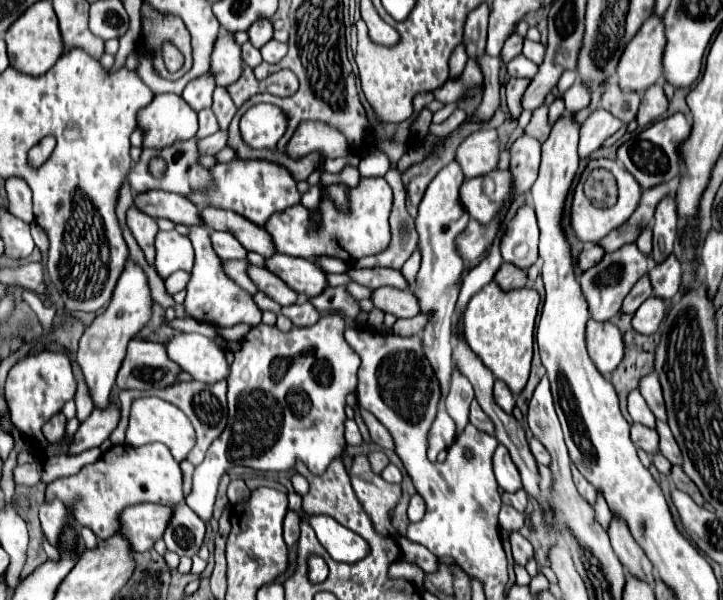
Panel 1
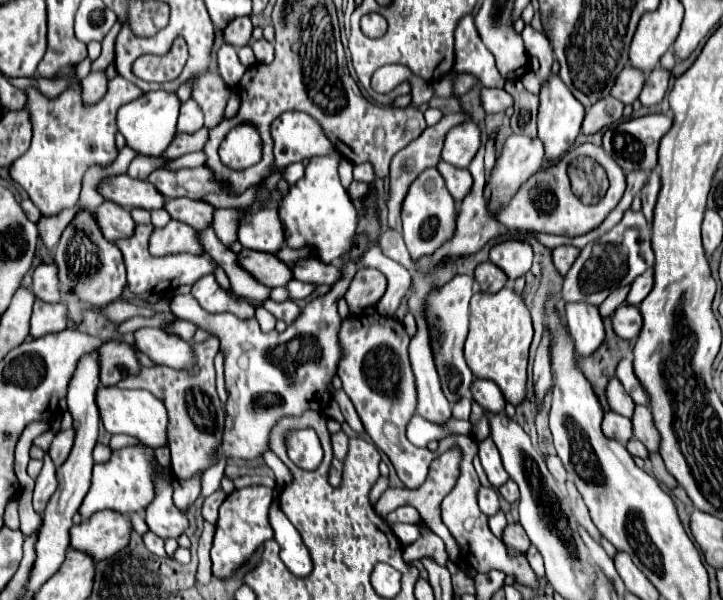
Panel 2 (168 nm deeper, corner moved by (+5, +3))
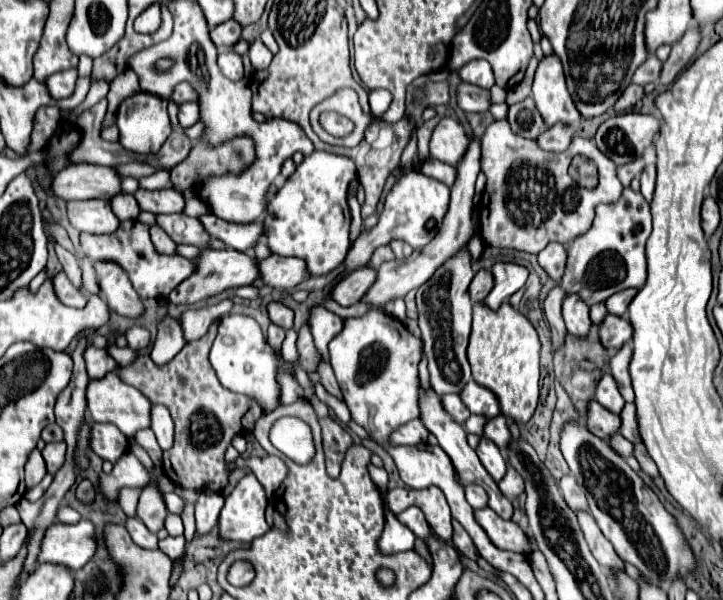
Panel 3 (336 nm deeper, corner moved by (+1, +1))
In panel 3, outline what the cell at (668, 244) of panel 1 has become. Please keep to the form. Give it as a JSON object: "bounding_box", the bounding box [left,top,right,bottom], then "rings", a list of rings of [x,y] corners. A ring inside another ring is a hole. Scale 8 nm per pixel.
{"bounding_box":[640,164,656,202],"rings":[[[648,164],[640,174],[640,192],[650,202],[654,194],[654,182],[656,182],[656,166]]]}

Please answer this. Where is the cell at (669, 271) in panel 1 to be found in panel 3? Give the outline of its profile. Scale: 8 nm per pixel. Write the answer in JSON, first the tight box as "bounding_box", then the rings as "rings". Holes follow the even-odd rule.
{"bounding_box":[606,288,636,316],"rings":[[[628,288],[628,290],[620,290],[616,294],[612,294],[612,298],[606,300],[606,308],[608,308],[608,314],[614,314],[614,316],[624,316],[624,312],[628,310],[628,304],[630,300],[636,296],[636,288]]]}

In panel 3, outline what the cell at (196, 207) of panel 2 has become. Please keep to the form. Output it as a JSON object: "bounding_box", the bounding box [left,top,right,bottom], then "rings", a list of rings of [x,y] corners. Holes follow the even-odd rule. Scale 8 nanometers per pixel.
{"bounding_box":[134,188,184,214],"rings":[[[138,188],[134,192],[134,198],[140,206],[140,210],[152,212],[152,214],[172,214],[184,210],[184,198],[176,190],[144,190]]]}

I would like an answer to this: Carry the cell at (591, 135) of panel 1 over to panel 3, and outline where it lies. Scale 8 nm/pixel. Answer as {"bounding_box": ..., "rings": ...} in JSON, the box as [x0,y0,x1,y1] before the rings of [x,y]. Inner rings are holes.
{"bounding_box":[614,84,644,112],"rings":[[[630,84],[628,90],[626,90],[626,92],[620,96],[620,100],[616,102],[614,110],[616,110],[616,112],[624,112],[624,110],[628,110],[630,106],[634,106],[642,96],[644,96],[644,86],[640,86],[640,84]]]}

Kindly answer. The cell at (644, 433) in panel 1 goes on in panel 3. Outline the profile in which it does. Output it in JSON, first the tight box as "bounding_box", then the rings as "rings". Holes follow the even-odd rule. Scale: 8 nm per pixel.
{"bounding_box":[586,400,620,440],"rings":[[[596,400],[588,402],[588,412],[586,412],[586,426],[588,430],[602,438],[608,440],[614,432],[618,432],[620,428],[620,418],[608,410],[604,410]]]}

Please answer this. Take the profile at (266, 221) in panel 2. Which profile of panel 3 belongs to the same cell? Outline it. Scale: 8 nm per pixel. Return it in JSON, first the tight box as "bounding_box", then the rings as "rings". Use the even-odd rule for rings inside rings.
{"bounding_box":[198,214,264,252],"rings":[[[204,214],[198,218],[208,230],[210,238],[222,240],[228,248],[238,252],[250,252],[256,244],[256,240],[264,234],[262,224],[232,224],[216,218],[214,214]]]}

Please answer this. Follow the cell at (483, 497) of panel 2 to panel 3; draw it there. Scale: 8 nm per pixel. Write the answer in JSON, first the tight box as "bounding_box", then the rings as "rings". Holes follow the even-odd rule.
{"bounding_box":[466,484,488,508],"rings":[[[468,484],[466,488],[466,500],[472,508],[484,508],[488,504],[488,496],[484,494],[484,488],[482,486],[476,486],[476,484]]]}

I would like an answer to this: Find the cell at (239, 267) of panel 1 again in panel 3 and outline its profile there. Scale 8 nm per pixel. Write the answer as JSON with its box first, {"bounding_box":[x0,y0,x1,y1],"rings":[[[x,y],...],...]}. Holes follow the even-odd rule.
{"bounding_box":[80,220,194,300],"rings":[[[124,220],[122,226],[112,234],[80,234],[80,246],[84,256],[92,262],[116,262],[128,274],[134,290],[142,300],[146,298],[168,298],[170,290],[176,288],[182,280],[186,280],[194,272],[194,264],[188,258],[178,254],[160,254],[148,234],[148,226],[138,220]]]}

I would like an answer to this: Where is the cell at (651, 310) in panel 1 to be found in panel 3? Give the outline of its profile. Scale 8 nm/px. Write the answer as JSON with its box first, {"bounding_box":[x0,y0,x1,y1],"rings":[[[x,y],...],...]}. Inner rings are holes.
{"bounding_box":[598,314,632,350],"rings":[[[608,314],[608,316],[602,320],[602,324],[600,324],[598,336],[600,336],[600,342],[602,342],[608,350],[610,350],[610,348],[620,348],[620,346],[624,346],[624,342],[628,342],[628,340],[632,338],[632,326],[630,326],[628,320]]]}

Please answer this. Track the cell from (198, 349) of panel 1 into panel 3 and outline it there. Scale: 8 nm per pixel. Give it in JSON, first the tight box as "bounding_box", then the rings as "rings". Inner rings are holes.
{"bounding_box":[126,326,150,350],"rings":[[[132,326],[126,330],[126,340],[132,350],[144,350],[150,344],[150,332],[140,326]]]}

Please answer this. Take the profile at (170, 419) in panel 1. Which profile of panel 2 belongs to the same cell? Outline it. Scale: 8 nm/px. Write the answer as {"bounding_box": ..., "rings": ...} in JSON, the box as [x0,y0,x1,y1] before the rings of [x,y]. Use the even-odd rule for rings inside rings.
{"bounding_box":[96,386,168,448],"rings":[[[100,386],[96,392],[96,404],[100,410],[100,418],[104,428],[110,434],[126,434],[138,438],[142,444],[152,448],[162,448],[168,442],[166,428],[168,428],[168,412],[164,408],[164,402],[156,396],[152,396],[148,390],[120,390],[116,386],[104,388]]]}

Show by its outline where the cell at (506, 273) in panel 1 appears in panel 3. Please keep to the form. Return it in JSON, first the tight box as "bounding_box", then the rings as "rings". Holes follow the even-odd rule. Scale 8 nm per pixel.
{"bounding_box":[468,270,494,304],"rings":[[[480,270],[480,272],[476,272],[476,276],[472,278],[470,288],[468,288],[470,298],[472,298],[472,304],[482,302],[482,298],[488,296],[488,292],[492,290],[492,286],[494,286],[494,278],[492,278],[492,274],[490,274],[488,270]]]}

